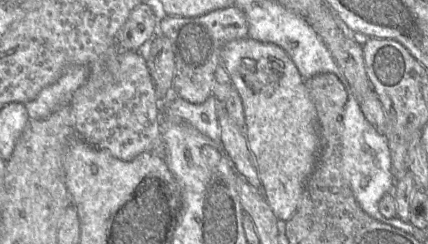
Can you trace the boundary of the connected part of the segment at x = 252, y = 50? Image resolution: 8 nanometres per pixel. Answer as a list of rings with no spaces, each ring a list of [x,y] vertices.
[[[249,37],[227,43],[221,64],[242,99],[244,133],[259,173],[262,195],[276,218],[287,222],[297,210],[320,150],[317,111],[305,80],[280,46]]]

